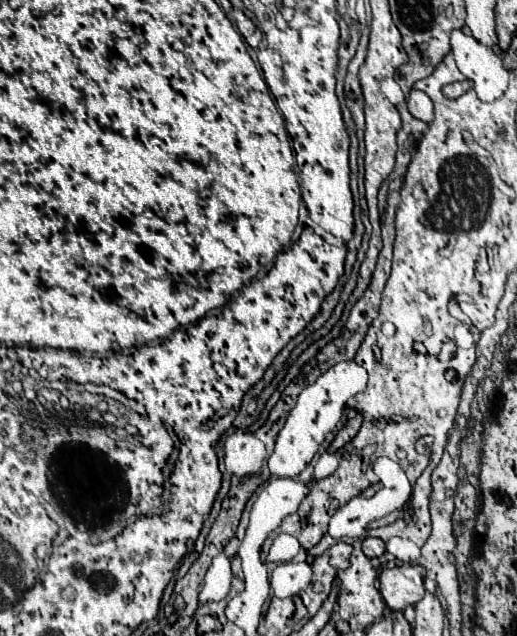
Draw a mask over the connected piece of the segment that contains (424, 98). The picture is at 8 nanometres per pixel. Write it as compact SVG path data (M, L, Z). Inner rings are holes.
M411 89L409 95L407 95L407 107L409 107L411 115L415 115L421 121L429 123L433 119L433 101L423 91Z

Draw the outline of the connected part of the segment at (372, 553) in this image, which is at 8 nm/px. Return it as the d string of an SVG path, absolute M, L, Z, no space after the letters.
M365 537L363 539L363 553L367 557L381 557L385 553L385 541L377 537Z

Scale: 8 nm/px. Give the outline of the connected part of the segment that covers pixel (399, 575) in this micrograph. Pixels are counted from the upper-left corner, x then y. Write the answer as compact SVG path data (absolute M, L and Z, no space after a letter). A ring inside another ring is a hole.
M399 565L383 569L379 575L381 595L389 609L403 611L407 605L415 605L423 599L423 567L421 565Z

